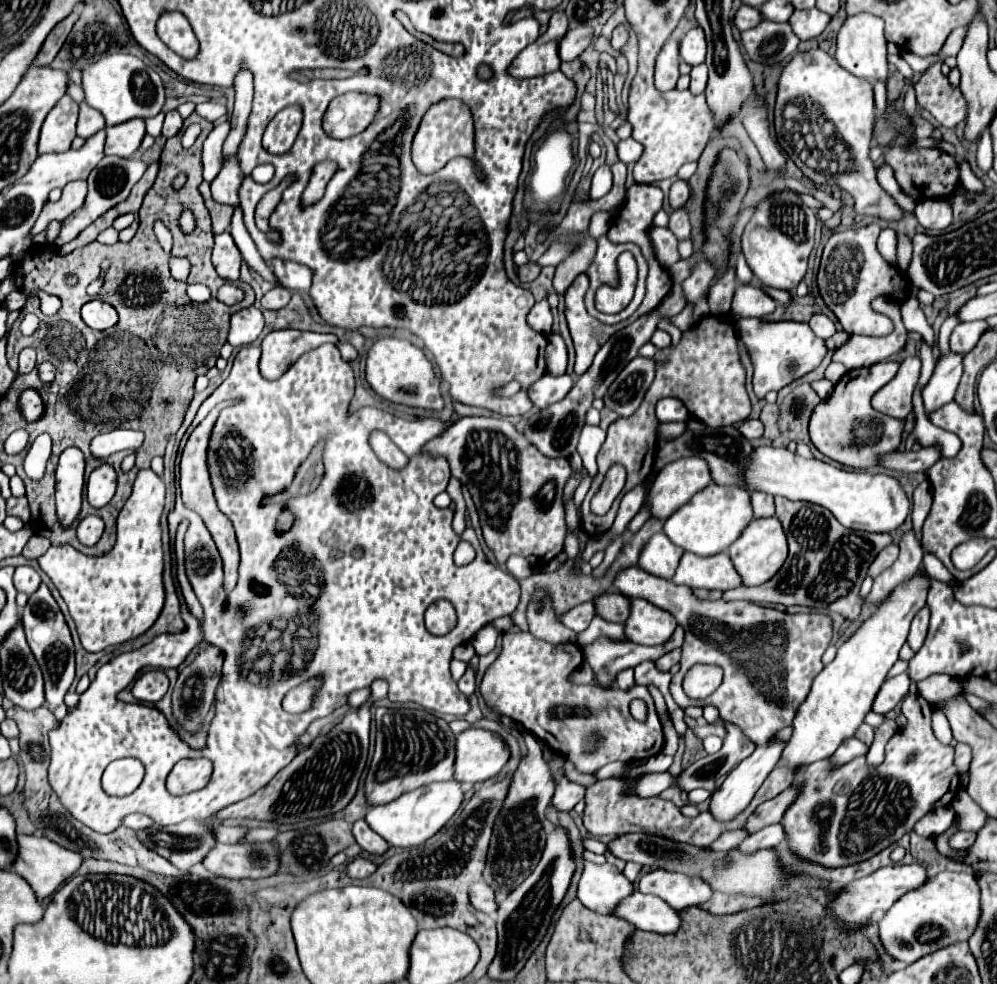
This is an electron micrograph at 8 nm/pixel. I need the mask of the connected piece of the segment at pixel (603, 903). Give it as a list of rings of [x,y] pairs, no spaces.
[[[584,861],[576,897],[592,911],[608,915],[614,905],[634,893],[632,883],[614,865]]]

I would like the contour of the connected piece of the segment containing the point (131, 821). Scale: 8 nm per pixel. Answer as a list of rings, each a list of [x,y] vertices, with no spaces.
[[[132,813],[124,819],[124,825],[134,829],[134,831],[140,831],[140,829],[148,829],[150,825],[154,825],[154,821],[148,817],[148,815],[140,815],[140,813]]]

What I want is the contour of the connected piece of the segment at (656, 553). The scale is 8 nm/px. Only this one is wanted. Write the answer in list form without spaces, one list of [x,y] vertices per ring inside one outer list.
[[[654,533],[644,545],[638,565],[656,577],[672,579],[682,553],[682,547],[674,545],[664,533]]]

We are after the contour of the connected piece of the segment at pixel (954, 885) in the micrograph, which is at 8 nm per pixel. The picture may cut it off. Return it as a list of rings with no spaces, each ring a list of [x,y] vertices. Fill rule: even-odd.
[[[942,871],[936,877],[926,879],[916,891],[902,895],[878,921],[878,937],[886,953],[904,965],[916,959],[948,947],[958,941],[968,941],[976,929],[980,917],[980,887],[972,873]]]

